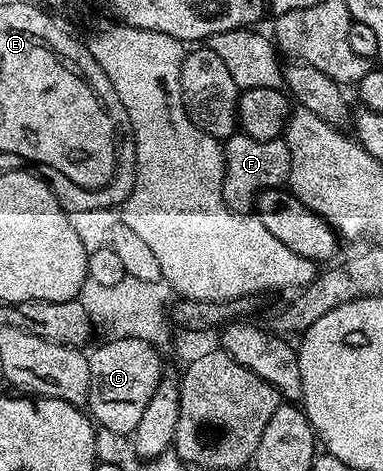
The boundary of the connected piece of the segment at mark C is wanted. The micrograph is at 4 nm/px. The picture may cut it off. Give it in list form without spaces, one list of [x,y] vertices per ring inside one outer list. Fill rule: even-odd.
[[[119,336],[89,353],[88,378],[90,398],[88,412],[99,428],[133,434],[144,414],[156,386],[164,379],[159,349],[140,338]]]

